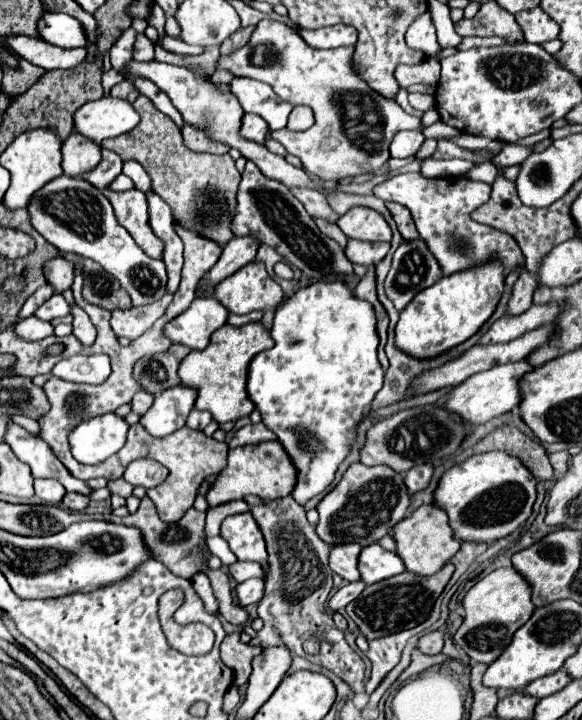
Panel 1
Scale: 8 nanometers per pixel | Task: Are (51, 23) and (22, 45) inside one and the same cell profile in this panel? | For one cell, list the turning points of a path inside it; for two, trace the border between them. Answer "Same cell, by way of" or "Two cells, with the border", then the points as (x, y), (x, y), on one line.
Two cells, with the border (40, 39), (45, 40), (46, 42), (54, 44), (54, 46), (63, 49), (87, 48)

